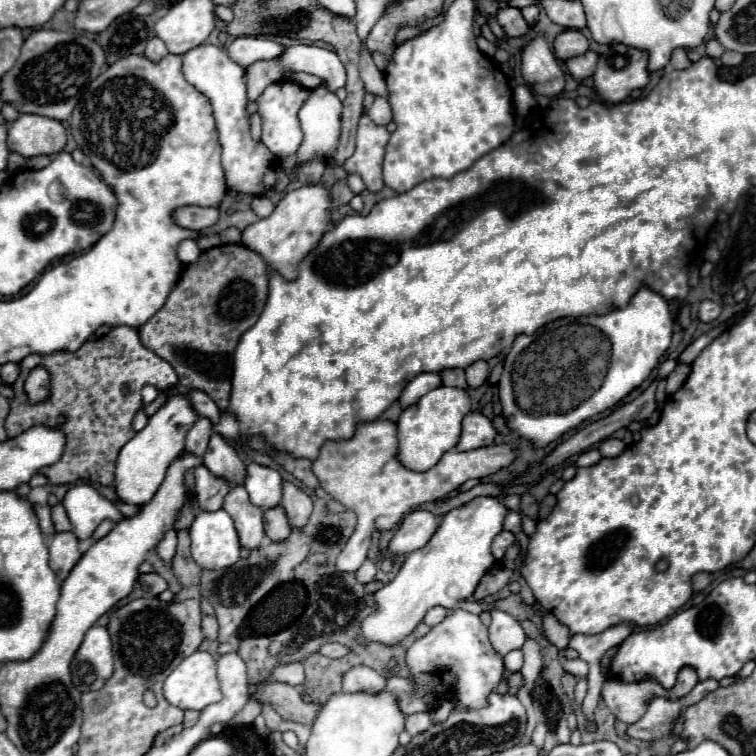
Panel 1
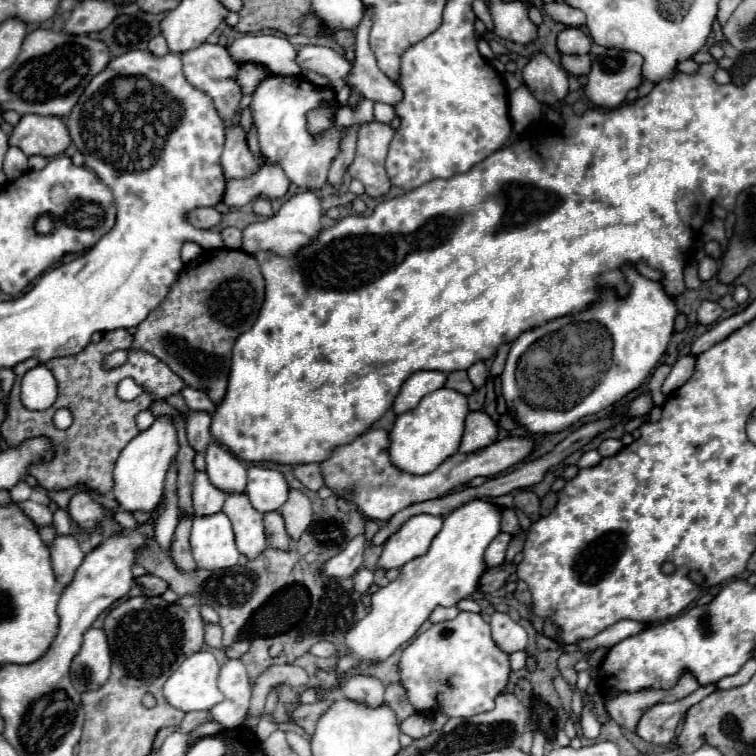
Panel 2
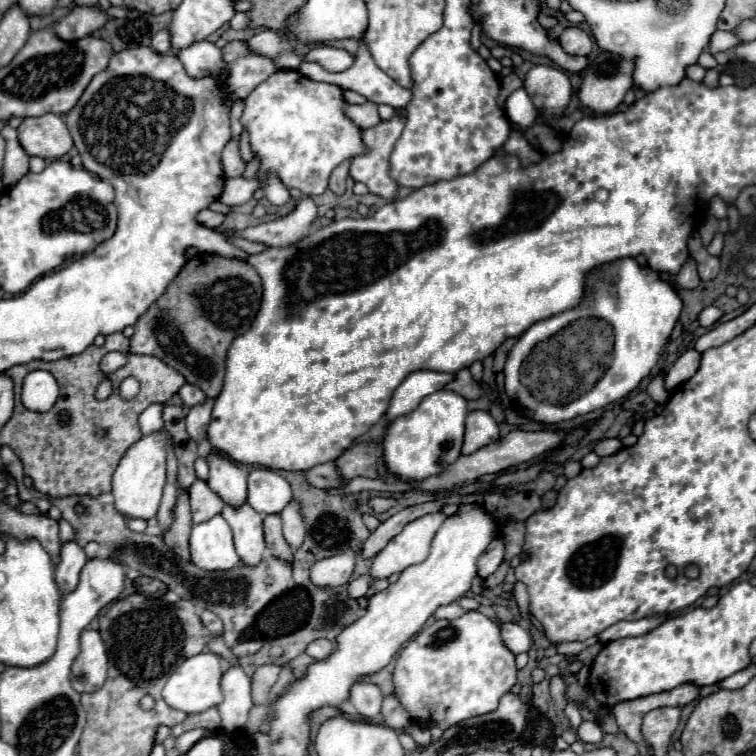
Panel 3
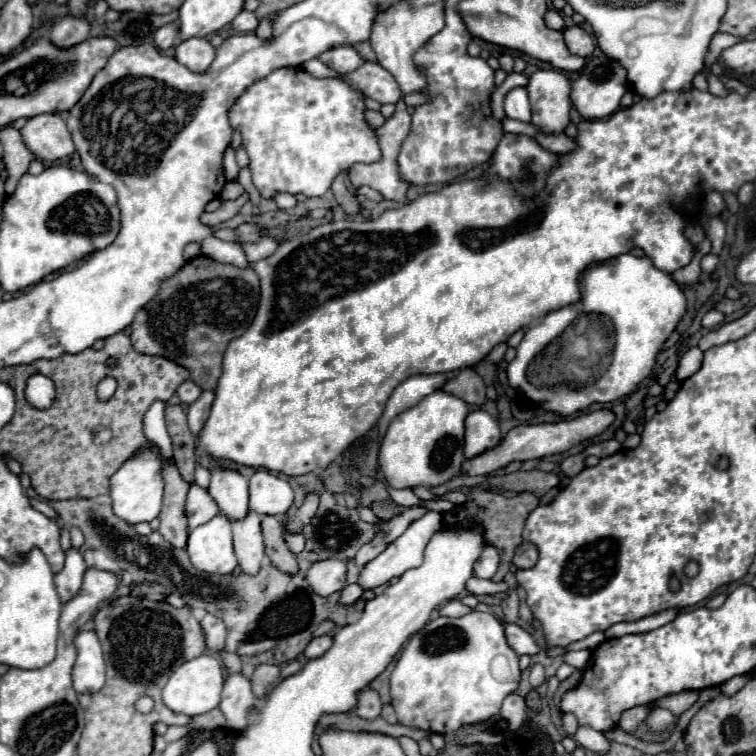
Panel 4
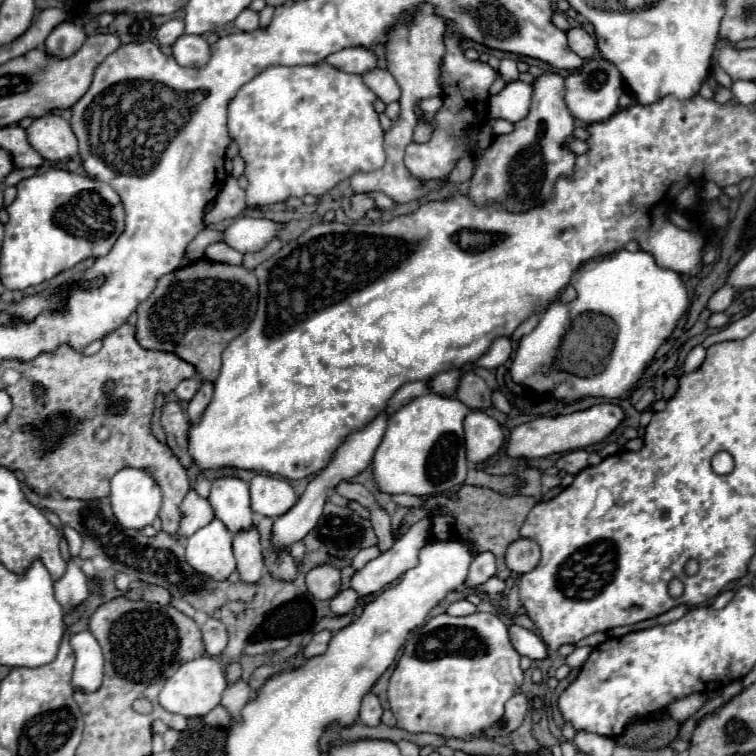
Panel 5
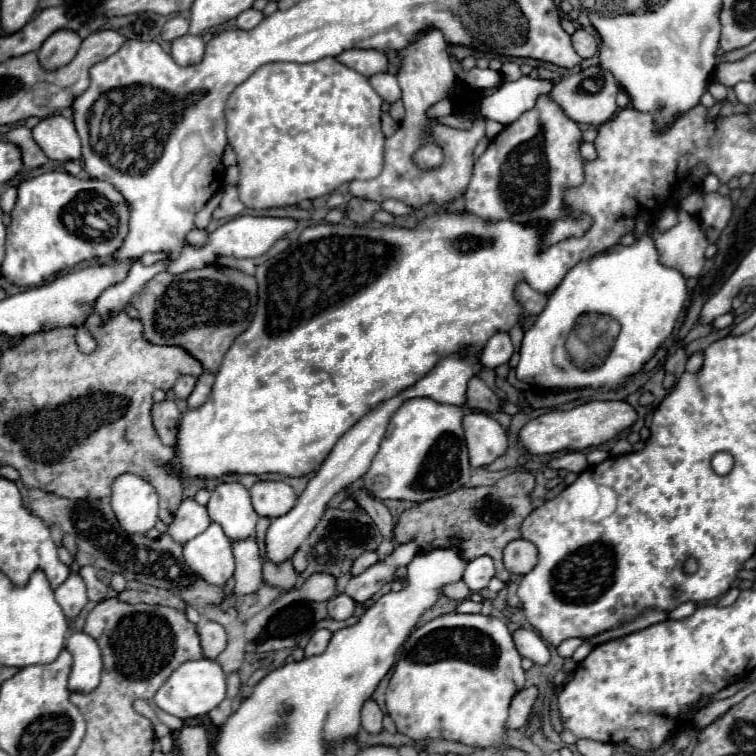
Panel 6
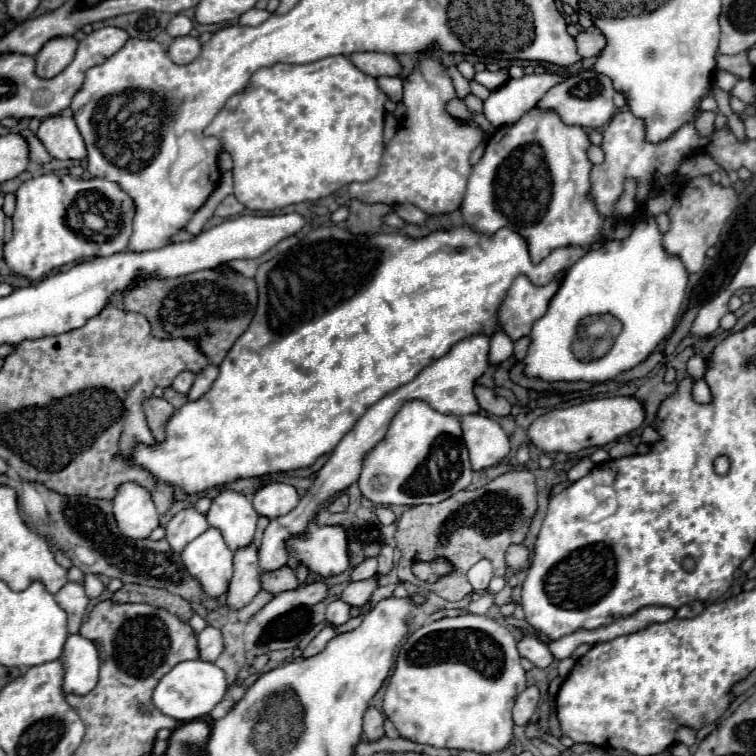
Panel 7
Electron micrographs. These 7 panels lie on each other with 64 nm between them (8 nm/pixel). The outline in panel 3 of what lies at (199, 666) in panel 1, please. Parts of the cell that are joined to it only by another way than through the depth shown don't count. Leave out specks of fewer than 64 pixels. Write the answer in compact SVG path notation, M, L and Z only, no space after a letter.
M214 652L196 654L192 658L186 658L184 664L168 678L168 682L162 690L162 696L172 708L182 710L186 714L204 712L208 708L218 706L220 700L224 700L222 692L220 692L220 676L222 676L222 668L220 668L220 660Z

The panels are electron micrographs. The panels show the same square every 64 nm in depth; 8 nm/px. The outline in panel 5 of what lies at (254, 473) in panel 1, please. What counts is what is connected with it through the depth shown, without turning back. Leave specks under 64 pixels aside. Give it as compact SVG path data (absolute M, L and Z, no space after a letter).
M256 474L250 480L252 510L262 516L282 516L296 504L296 494L286 480Z

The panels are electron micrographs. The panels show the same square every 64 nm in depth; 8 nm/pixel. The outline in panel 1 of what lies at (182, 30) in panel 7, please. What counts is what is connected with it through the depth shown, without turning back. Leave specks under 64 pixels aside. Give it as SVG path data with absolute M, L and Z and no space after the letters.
M152 38L152 40L148 40L146 50L144 50L144 56L146 56L148 60L152 60L152 62L160 62L166 54L168 54L168 50L166 50L166 46L164 46L164 42L162 42L160 38Z

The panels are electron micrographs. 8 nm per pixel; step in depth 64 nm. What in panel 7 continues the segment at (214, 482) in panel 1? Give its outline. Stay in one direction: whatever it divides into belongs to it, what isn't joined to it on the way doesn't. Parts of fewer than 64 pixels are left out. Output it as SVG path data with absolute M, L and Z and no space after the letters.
M194 506L180 510L174 514L174 518L164 526L166 540L176 548L176 552L182 552L188 542L192 542L196 536L208 530L208 520L202 512L198 512Z

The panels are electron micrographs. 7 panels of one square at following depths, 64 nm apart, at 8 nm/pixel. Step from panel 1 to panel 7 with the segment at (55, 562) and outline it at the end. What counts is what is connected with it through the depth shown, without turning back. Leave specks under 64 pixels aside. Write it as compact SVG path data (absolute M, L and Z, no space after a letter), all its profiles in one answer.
M68 582L54 594L58 606L68 614L68 632L76 634L82 624L82 616L88 606L88 596L84 594L84 586L80 582Z

